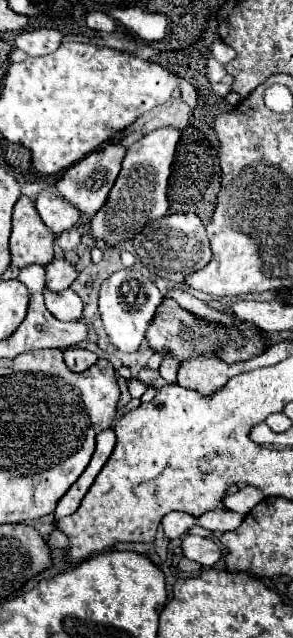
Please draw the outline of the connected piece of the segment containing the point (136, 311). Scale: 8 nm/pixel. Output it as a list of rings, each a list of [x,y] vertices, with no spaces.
[[[121,269],[103,281],[99,289],[99,313],[111,343],[121,351],[135,351],[145,339],[145,331],[161,301],[163,297],[153,281],[135,269]]]

